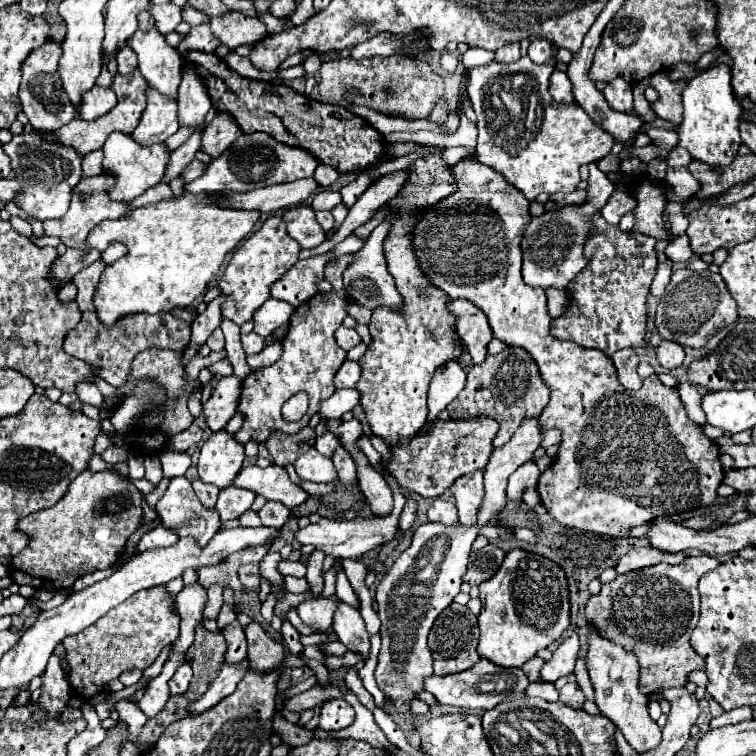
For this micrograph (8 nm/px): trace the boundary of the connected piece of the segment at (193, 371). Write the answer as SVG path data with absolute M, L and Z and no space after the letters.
M226 351L211 352L208 356L202 357L198 354L187 364L185 371L187 373L186 380L193 381L198 379L202 368L210 367L219 360L226 358Z

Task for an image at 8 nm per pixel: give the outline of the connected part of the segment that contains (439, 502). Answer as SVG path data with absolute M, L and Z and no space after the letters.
M436 498L428 510L428 520L430 522L442 522L442 524L456 524L458 514L456 506L452 502L446 502L442 498Z

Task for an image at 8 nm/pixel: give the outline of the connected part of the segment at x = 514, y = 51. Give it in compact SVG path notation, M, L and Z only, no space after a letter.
M506 44L496 50L496 60L498 62L516 62L520 58L520 46L518 44Z

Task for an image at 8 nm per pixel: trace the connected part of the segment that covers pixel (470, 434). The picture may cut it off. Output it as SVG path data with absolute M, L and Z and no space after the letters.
M476 418L472 422L462 420L436 420L428 434L418 434L408 446L394 446L388 470L398 484L412 492L436 498L446 492L456 478L480 470L486 466L492 452L492 438L498 432L498 424L492 418Z

